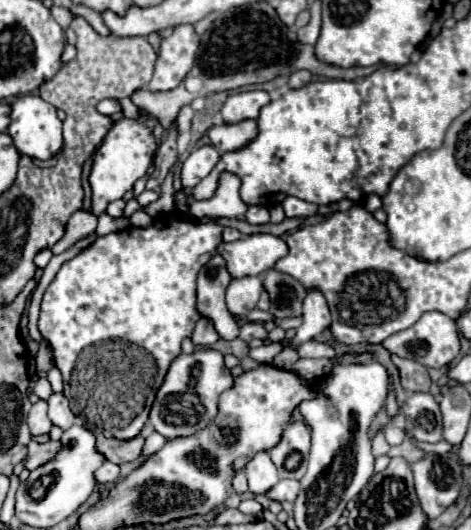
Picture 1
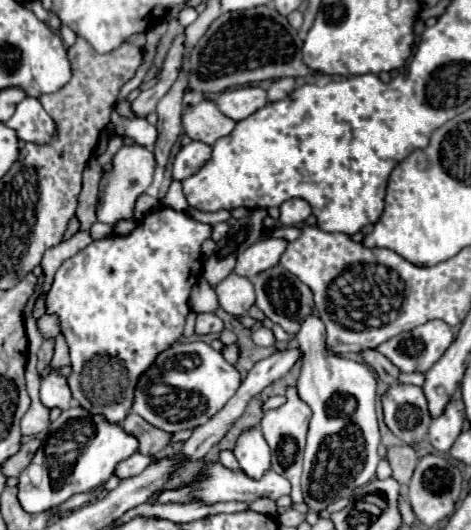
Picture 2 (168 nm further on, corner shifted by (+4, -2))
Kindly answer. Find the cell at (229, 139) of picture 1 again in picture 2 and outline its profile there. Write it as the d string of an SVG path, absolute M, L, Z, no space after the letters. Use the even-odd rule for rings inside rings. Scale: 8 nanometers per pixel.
M209 100L191 104L183 112L183 130L187 132L187 136L191 140L205 142L207 146L213 146L219 138L229 136L235 124L235 120L221 114L219 108Z

